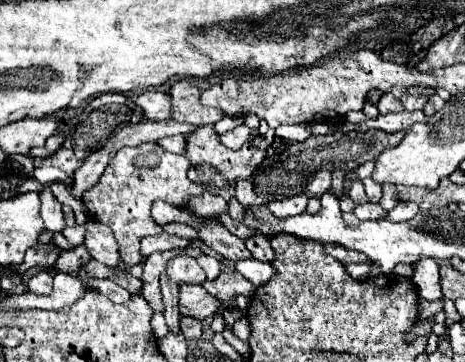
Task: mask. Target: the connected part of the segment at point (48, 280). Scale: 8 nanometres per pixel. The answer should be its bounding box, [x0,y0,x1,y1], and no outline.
[28,271,52,295]

